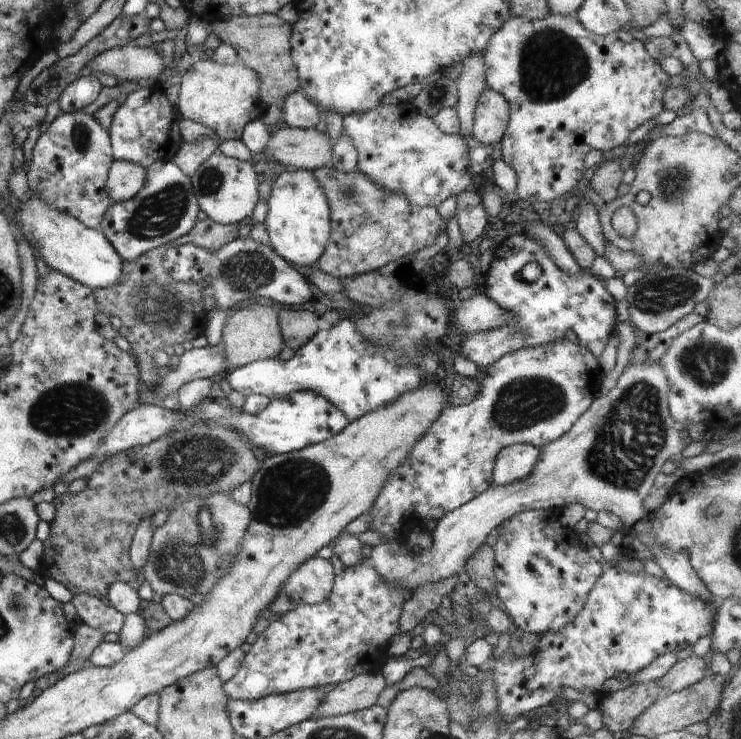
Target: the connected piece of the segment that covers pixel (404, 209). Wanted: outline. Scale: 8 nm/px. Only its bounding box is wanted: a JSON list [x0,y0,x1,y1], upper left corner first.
[314,166,446,279]

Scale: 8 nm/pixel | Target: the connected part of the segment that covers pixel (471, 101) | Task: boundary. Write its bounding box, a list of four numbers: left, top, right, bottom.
[455,53,487,138]

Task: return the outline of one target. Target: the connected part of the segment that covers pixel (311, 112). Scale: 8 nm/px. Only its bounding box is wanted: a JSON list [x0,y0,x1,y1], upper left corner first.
[281,90,322,129]

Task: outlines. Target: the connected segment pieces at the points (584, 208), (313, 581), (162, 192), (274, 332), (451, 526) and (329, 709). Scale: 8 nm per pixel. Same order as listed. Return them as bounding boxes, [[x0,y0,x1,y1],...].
[[576,202,606,257],[282,557,335,605],[100,160,200,262],[220,304,285,369],[369,361,719,606],[313,672,386,718]]

